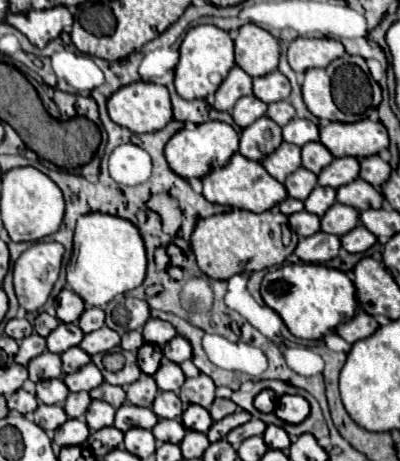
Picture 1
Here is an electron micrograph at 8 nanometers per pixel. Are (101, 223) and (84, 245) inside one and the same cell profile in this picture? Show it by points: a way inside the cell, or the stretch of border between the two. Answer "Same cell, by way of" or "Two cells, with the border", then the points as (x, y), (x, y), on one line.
Same cell, by way of (91, 234)

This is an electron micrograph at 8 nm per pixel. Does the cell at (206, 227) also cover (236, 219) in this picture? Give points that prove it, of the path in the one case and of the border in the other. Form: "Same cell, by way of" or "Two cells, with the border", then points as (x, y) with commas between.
Same cell, by way of (221, 225)

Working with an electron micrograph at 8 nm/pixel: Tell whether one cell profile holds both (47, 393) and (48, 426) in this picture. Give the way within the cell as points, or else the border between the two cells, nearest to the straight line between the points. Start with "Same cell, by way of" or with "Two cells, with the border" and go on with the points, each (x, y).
Two cells, with the border (40, 403), (48, 405), (63, 405)

